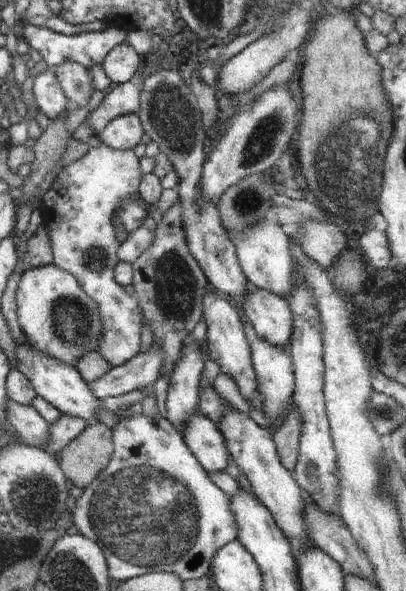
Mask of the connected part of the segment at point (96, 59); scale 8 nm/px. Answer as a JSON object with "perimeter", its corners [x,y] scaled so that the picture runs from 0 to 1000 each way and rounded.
{"perimeter":[[[59,34],[54,39],[59,44],[57,68],[64,68],[76,81],[86,81],[121,112],[150,110],[155,105],[172,103],[200,108],[209,117],[222,117],[236,108],[251,108],[261,93],[286,78],[300,73],[313,73],[310,56],[305,49],[291,46],[266,44],[254,52],[207,52],[190,59],[158,59],[131,52],[131,49],[96,46],[91,42],[76,42]]]}

